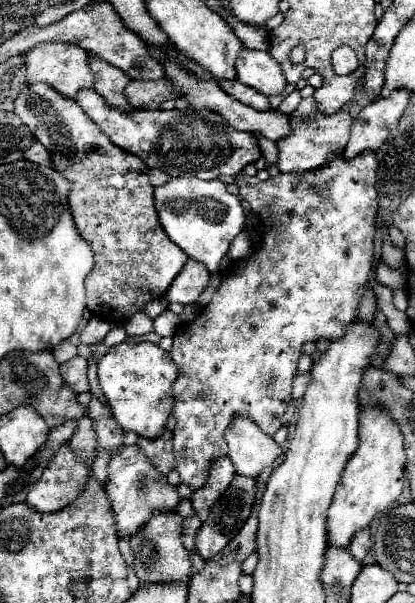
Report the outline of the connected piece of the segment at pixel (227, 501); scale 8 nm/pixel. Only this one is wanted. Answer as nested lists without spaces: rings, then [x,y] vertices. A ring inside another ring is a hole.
[[[235,474],[231,486],[223,492],[223,496],[211,508],[211,514],[209,514],[207,522],[203,522],[199,534],[195,534],[195,548],[203,556],[203,560],[207,560],[207,558],[215,556],[217,552],[221,552],[225,548],[225,544],[241,530],[241,526],[245,524],[245,520],[251,514],[251,506],[255,504],[255,494],[257,494],[257,480]]]

